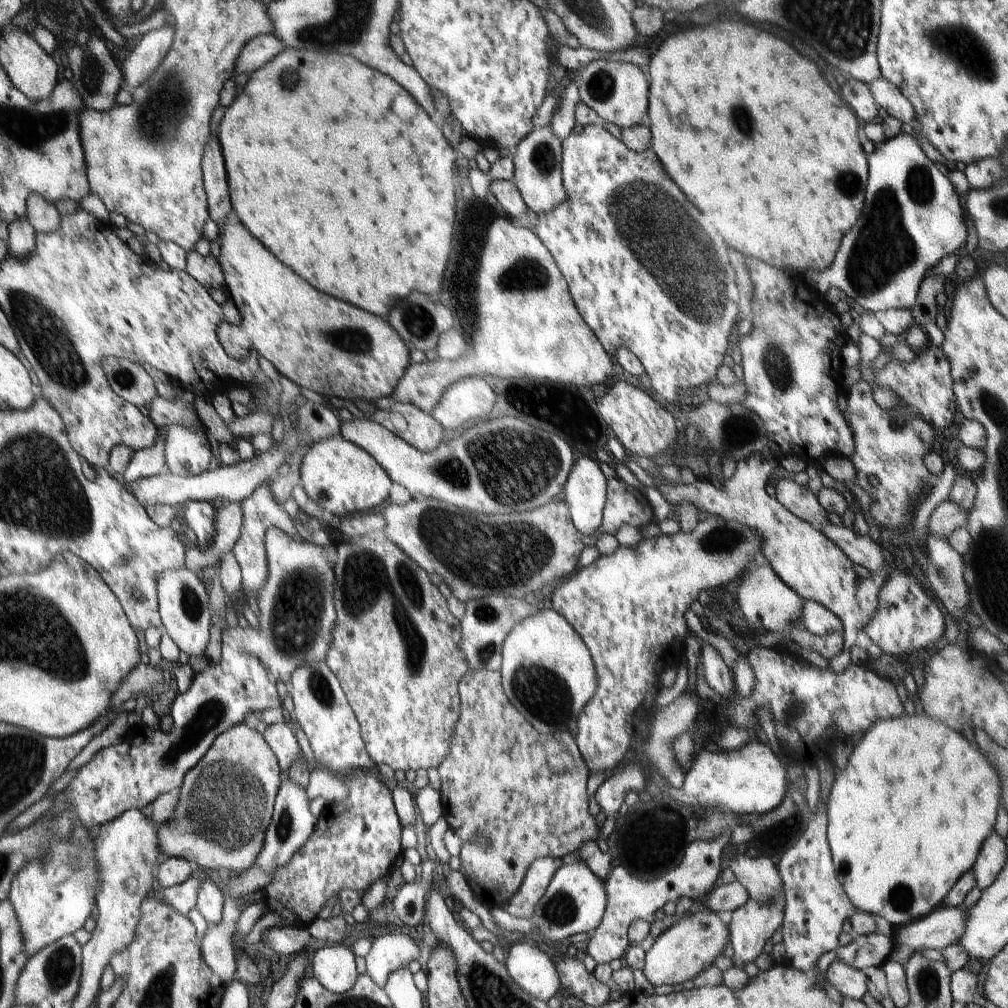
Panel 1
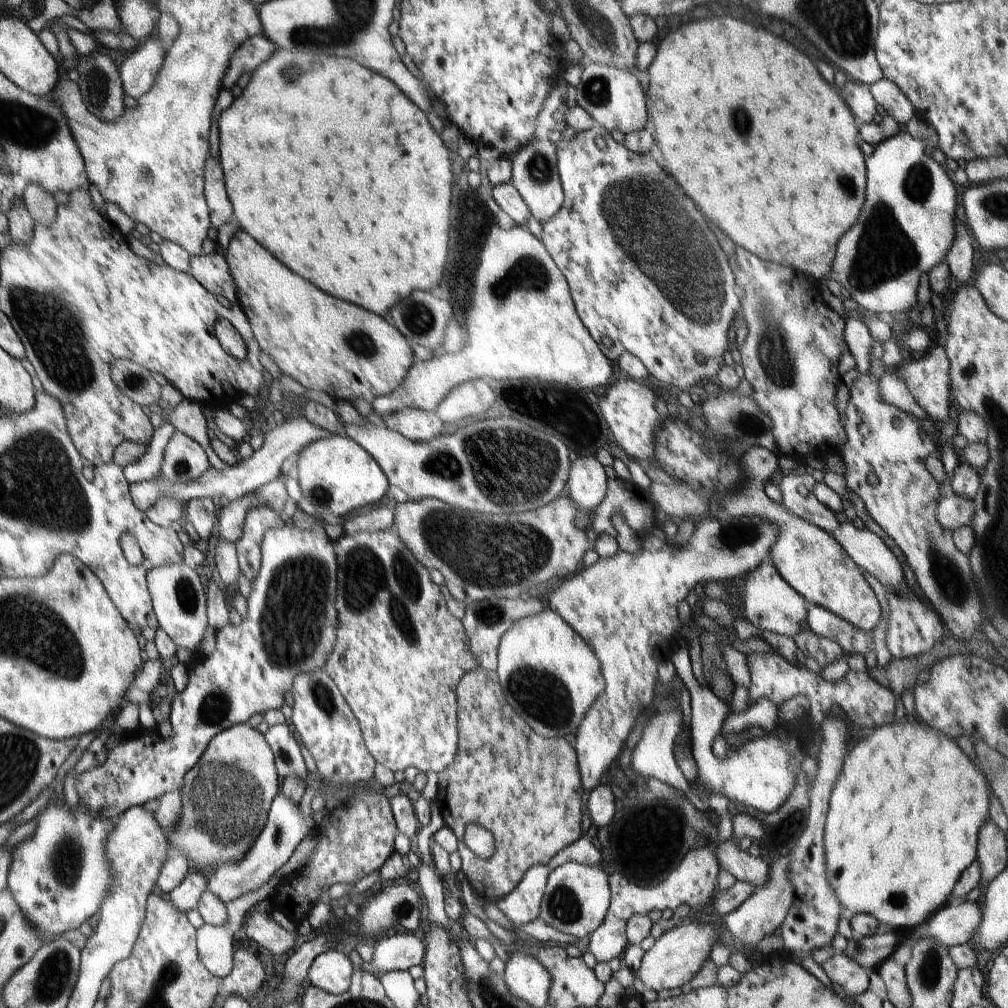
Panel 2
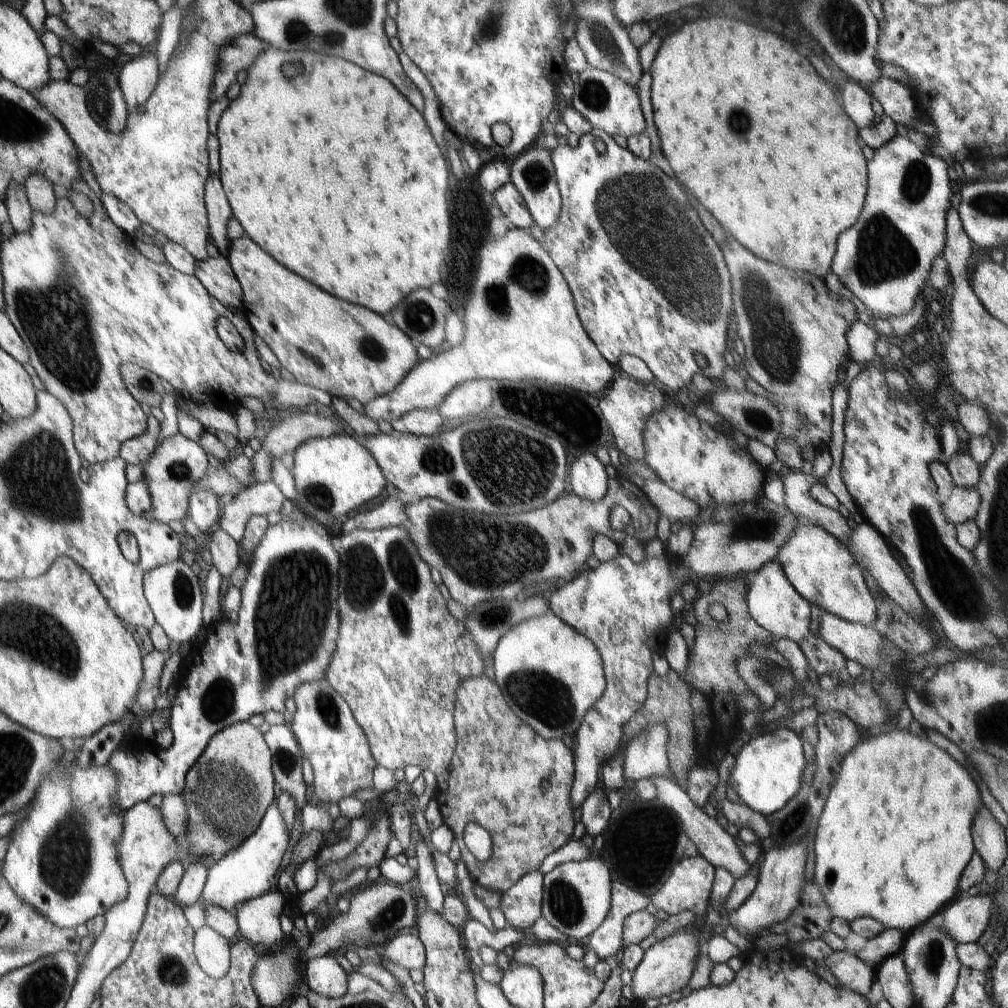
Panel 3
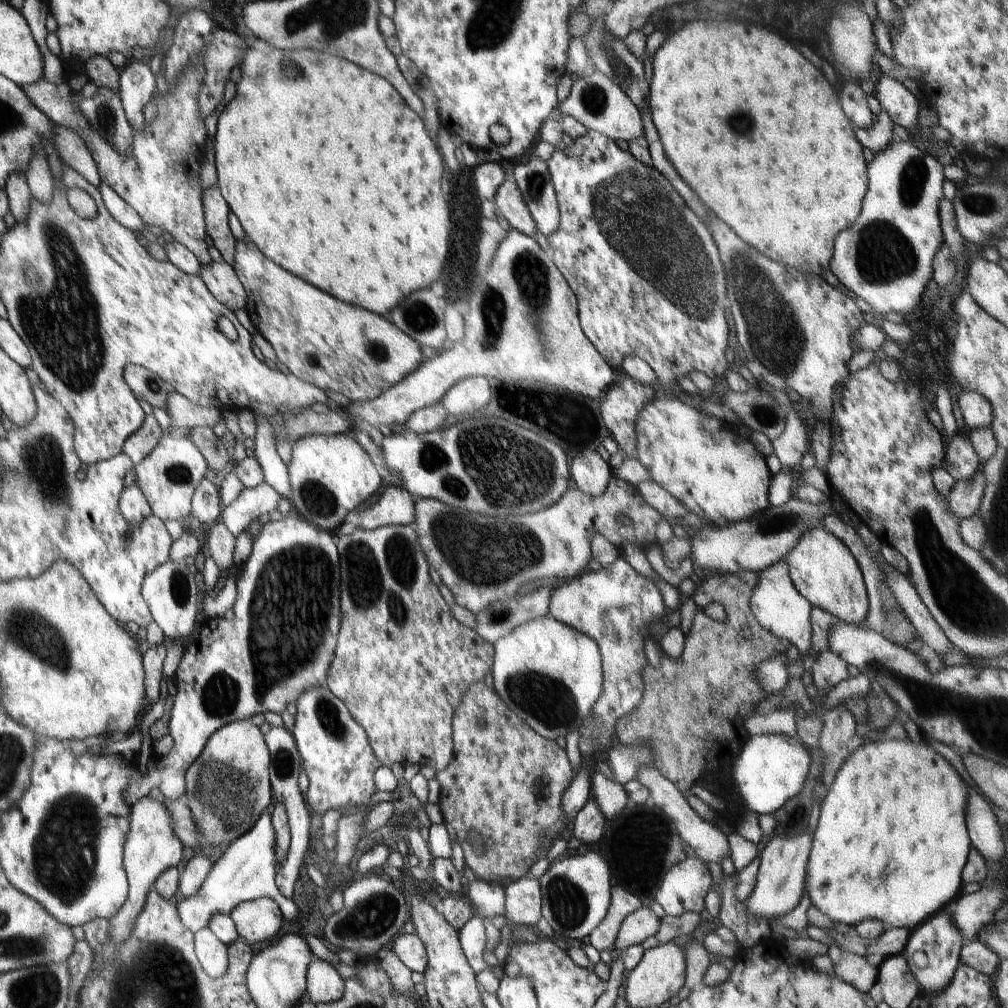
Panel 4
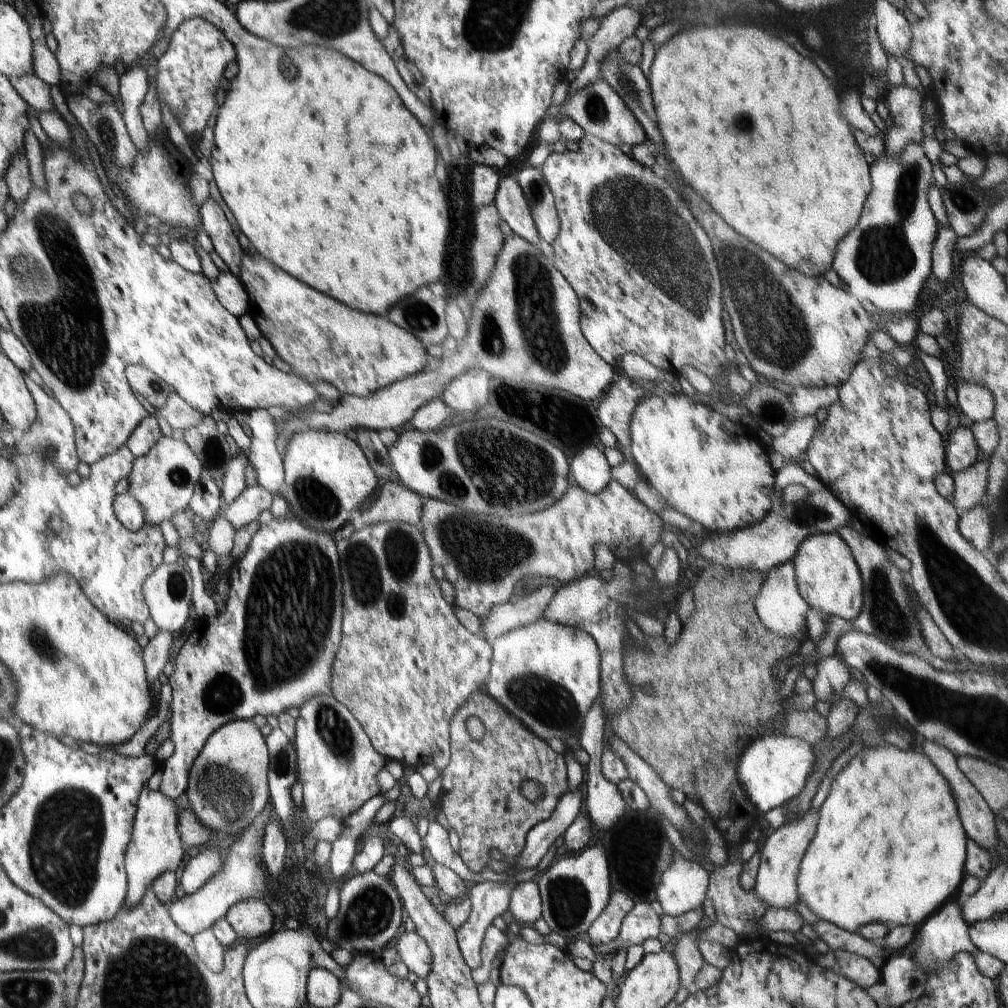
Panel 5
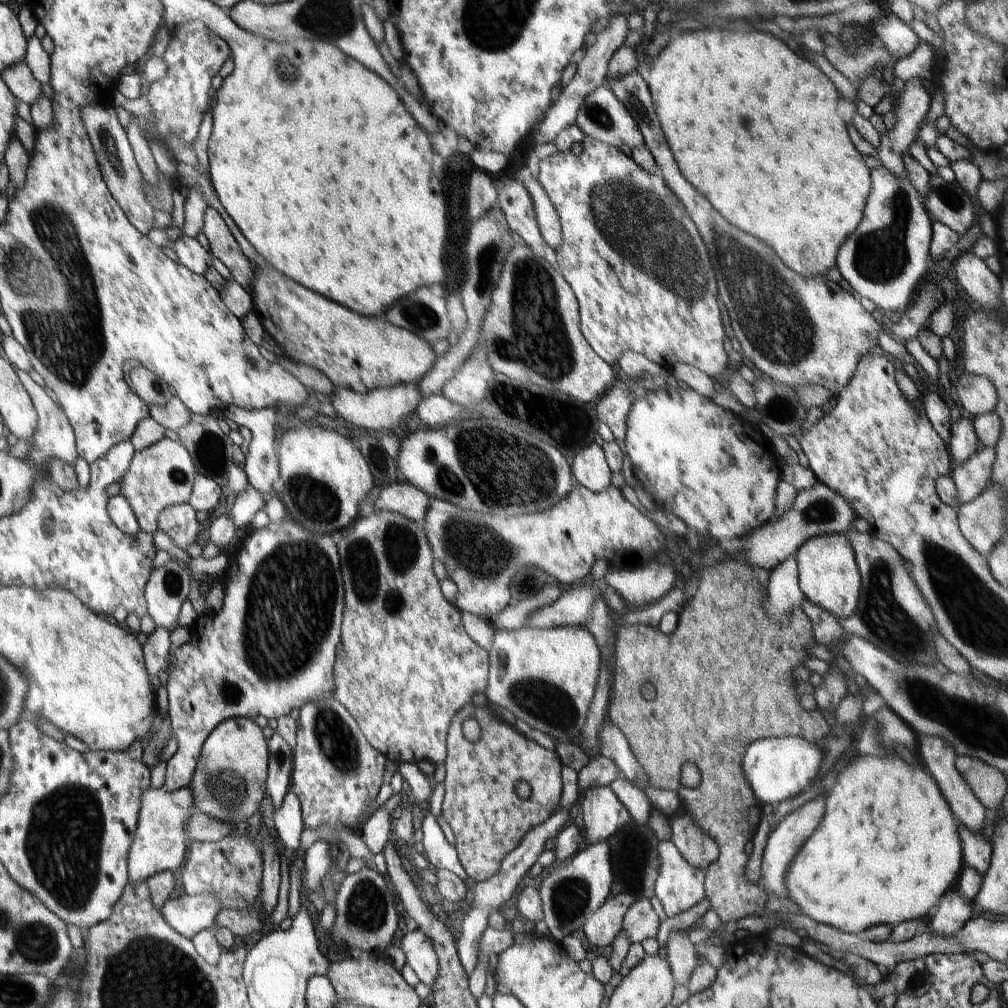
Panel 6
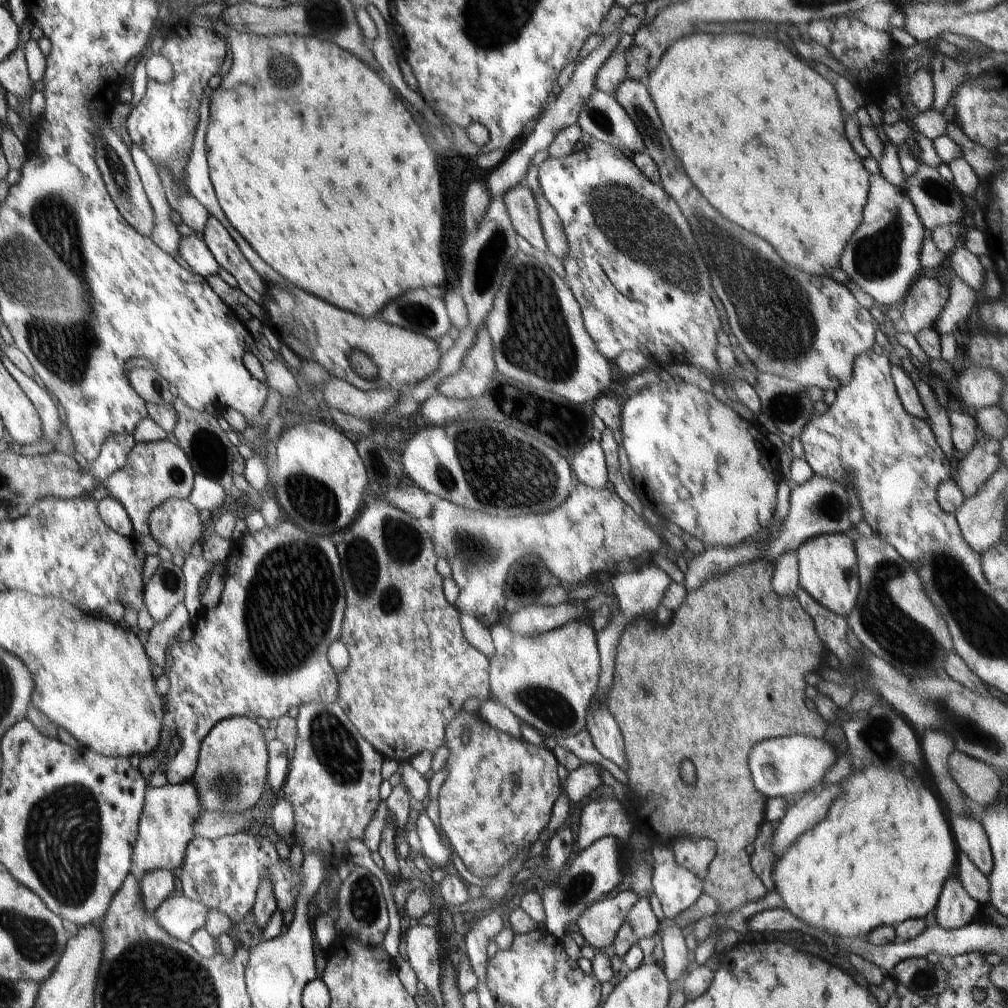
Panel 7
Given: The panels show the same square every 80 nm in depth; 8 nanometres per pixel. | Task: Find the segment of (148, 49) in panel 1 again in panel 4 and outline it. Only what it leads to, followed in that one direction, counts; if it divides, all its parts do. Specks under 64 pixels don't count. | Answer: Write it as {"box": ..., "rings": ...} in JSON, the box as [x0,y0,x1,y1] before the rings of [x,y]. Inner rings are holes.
{"box":[119,60,157,133],"rings":[[[131,60],[122,70],[119,95],[122,106],[134,133],[141,133],[145,127],[142,108],[157,90],[157,78],[150,71],[147,61]]]}

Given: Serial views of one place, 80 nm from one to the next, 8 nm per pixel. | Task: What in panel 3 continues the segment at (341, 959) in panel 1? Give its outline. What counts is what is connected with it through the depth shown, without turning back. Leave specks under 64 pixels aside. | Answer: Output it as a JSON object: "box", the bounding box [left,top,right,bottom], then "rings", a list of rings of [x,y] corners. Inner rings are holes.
{"box":[306,955,348,999],"rings":[[[330,955],[310,957],[306,964],[306,982],[312,992],[329,999],[346,994],[348,975]]]}

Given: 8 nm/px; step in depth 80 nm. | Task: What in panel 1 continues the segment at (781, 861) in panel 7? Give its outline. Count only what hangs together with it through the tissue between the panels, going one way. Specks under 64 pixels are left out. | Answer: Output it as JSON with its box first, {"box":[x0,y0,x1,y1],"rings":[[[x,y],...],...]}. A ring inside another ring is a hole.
{"box":[827,711,1001,928],"rings":[[[918,711],[914,716],[907,714],[893,719],[879,720],[872,728],[856,739],[844,771],[835,771],[827,800],[827,841],[835,866],[835,875],[842,890],[850,899],[855,911],[884,917],[894,928],[900,928],[920,917],[926,916],[944,904],[948,892],[967,870],[973,868],[984,839],[994,832],[996,808],[1001,804],[999,773],[991,766],[987,757],[974,746],[970,746],[960,734],[946,728],[943,722]]]}

